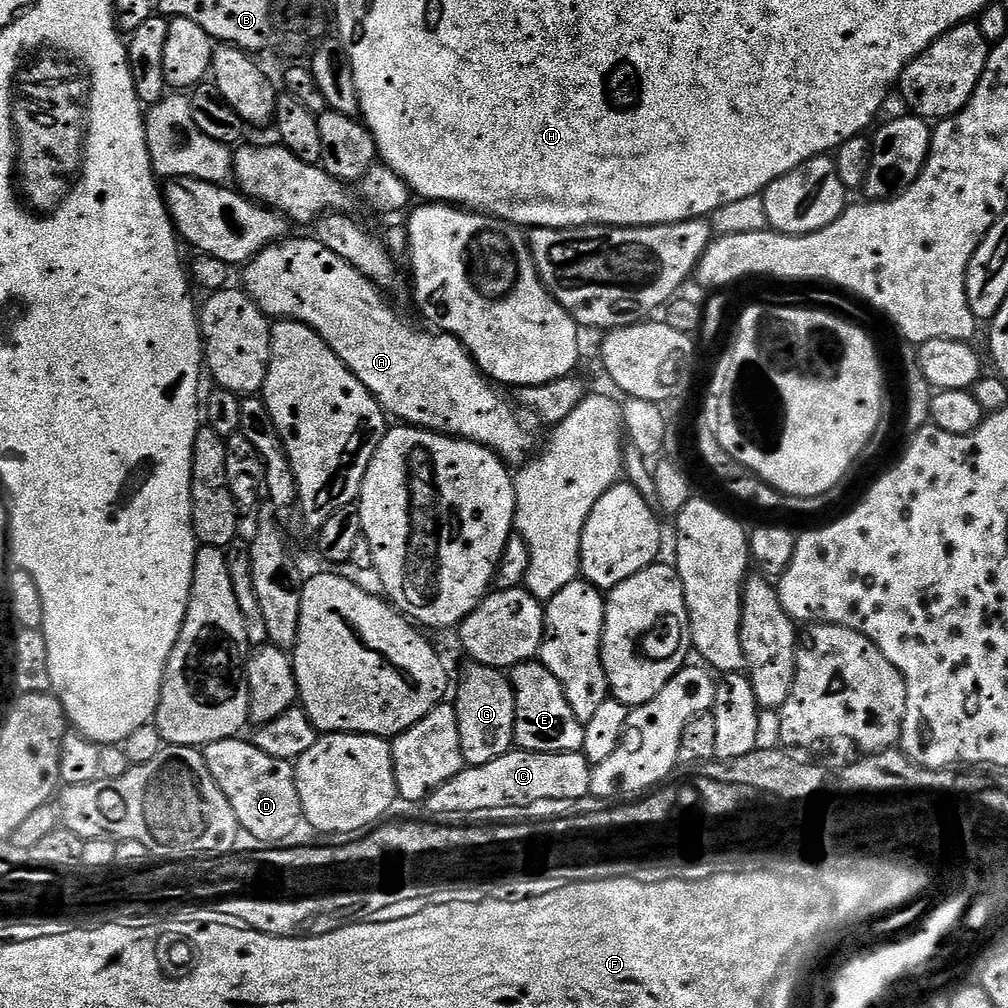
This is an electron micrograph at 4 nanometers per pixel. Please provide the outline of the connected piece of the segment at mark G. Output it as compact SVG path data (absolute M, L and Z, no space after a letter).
M465 663L460 681L455 681L454 707L458 714L458 734L462 737L462 758L465 765L482 766L513 751L516 738L516 695L511 679L501 669Z

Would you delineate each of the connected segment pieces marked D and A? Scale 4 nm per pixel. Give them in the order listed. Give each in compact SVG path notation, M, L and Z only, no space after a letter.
M248 738L210 742L203 745L202 751L206 770L210 770L210 778L218 782L218 790L226 794L226 802L234 806L241 829L256 840L265 840L268 846L291 841L288 839L299 830L300 824L302 828L295 767L289 761L262 754L262 750Z
M285 238L278 244L271 244L268 248L258 253L254 259L249 260L243 265L244 284L242 283L243 291L247 292L250 299L264 311L264 315L276 320L296 320L299 324L310 326L315 332L320 335L326 342L326 346L330 346L330 350L334 350L334 354L338 354L341 362L356 375L358 382L362 382L362 386L366 386L366 390L384 409L389 417L395 418L397 421L403 422L405 425L414 428L427 428L429 432L439 432L445 436L455 436L462 440L469 440L475 444L481 444L483 448L489 448L490 451L496 453L505 464L509 466L520 466L525 463L537 451L538 443L532 437L532 432L526 425L520 421L521 413L515 407L511 408L498 393L494 387L493 381L489 380L483 372L477 368L472 357L468 355L459 340L447 334L433 334L431 331L419 332L416 328L411 328L390 305L384 301L385 293L381 291L377 285L371 280L366 279L354 266L350 266L342 258L338 258L338 254L334 254L334 250L326 250L326 246L322 246L322 242L318 242L314 238L308 240L292 240L293 238Z

